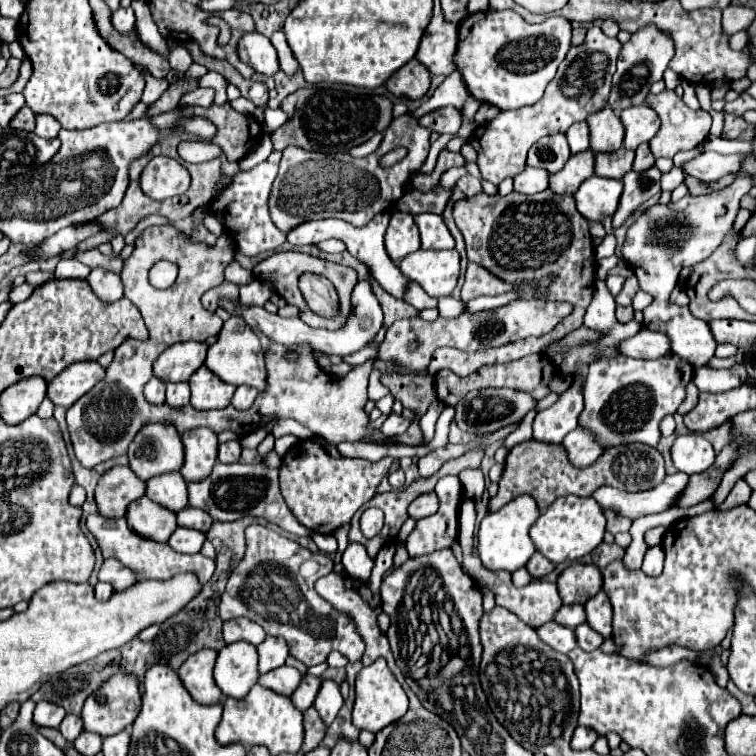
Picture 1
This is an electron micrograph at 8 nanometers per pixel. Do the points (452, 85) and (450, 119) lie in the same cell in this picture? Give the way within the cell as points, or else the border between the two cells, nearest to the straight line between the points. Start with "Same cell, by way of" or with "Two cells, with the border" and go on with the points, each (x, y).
Two cells, with the border (418, 120), (420, 117), (427, 115), (429, 112), (435, 111), (436, 109), (441, 109), (442, 107), (452, 106), (460, 110)

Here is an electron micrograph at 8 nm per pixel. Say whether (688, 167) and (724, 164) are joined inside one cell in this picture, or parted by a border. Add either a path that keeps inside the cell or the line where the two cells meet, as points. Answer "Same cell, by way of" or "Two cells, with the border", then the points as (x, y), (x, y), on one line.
Same cell, by way of (706, 161)

